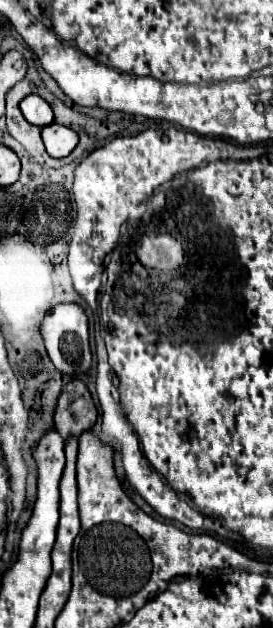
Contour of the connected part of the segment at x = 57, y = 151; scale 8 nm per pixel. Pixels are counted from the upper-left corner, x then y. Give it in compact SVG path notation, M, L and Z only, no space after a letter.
M49 124L47 128L41 130L41 136L43 136L43 142L45 142L45 148L47 148L47 154L51 158L65 158L73 152L73 148L77 146L79 138L77 134L71 130L71 128L65 128L61 124Z

